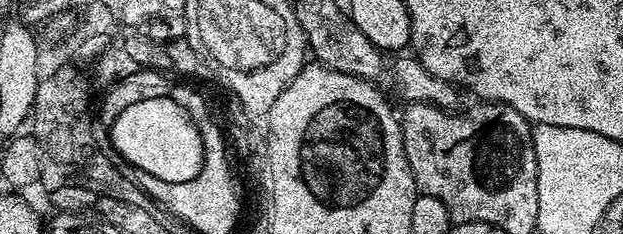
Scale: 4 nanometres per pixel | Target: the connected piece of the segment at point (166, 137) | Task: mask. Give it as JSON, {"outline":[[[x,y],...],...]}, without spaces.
{"outline":[[[170,95],[145,98],[117,116],[109,127],[114,152],[120,153],[126,164],[141,167],[165,183],[185,183],[193,179],[203,166],[203,144],[197,127],[187,112]]]}

